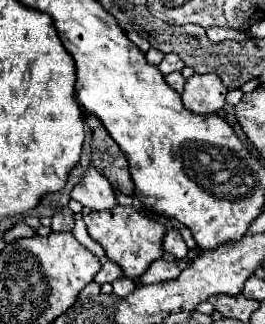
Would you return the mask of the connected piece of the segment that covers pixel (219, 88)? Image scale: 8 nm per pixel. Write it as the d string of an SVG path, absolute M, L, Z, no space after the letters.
M193 75L185 83L183 105L193 113L217 113L225 105L227 87L217 75Z

